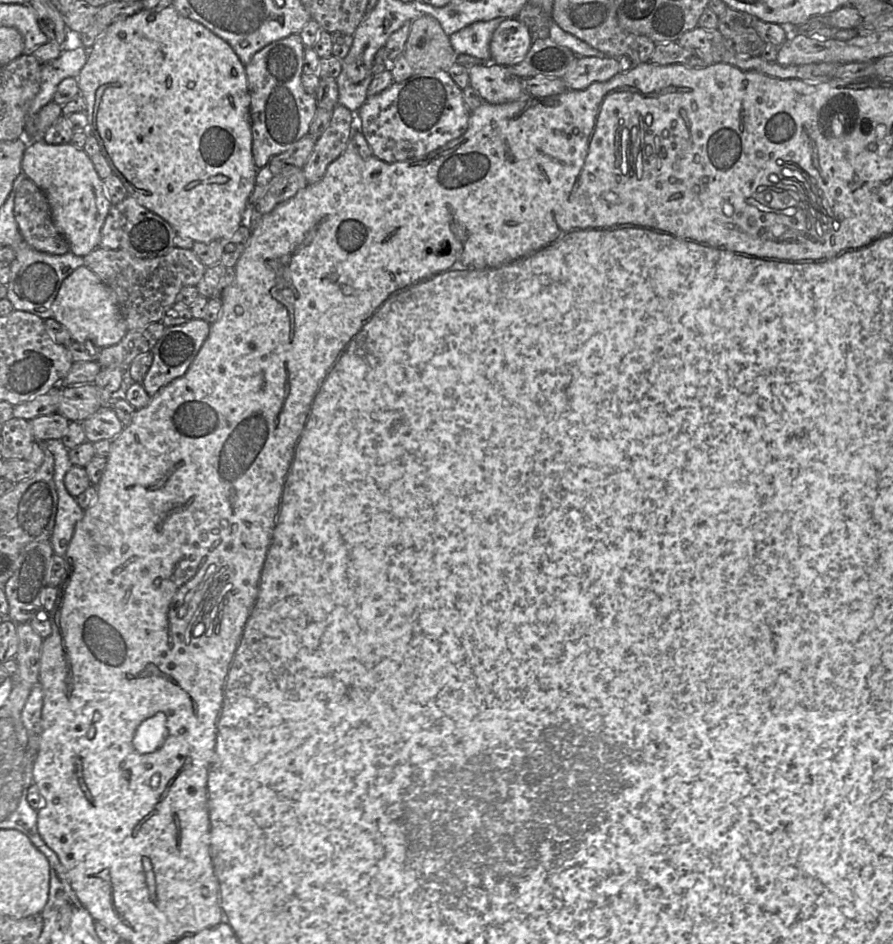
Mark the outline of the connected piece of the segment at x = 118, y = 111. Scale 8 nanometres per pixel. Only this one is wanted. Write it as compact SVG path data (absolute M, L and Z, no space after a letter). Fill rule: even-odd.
M166 7L161 10L140 10L136 14L129 16L125 19L119 20L111 24L106 31L100 36L93 47L88 51L88 59L86 64L81 69L78 77L78 85L80 89L80 94L84 97L86 102L86 115L89 122L89 133L93 134L98 140L101 153L107 158L113 172L120 178L123 182L128 195L135 198L142 206L150 210L151 212L157 214L166 220L176 231L177 235L187 236L196 242L210 243L212 241L219 241L225 237L229 237L234 233L234 231L241 225L244 224L244 211L247 208L249 197L254 189L255 180L257 176L257 171L259 170L253 160L252 154L252 132L250 126L250 95L248 90L248 82L245 66L242 64L238 58L235 51L231 46L208 30L202 24L184 17L177 10L172 7Z

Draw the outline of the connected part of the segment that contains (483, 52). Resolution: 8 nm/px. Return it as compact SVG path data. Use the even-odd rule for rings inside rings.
M504 17L490 21L478 21L450 35L450 43L457 53L466 54L482 61L490 61L490 41Z

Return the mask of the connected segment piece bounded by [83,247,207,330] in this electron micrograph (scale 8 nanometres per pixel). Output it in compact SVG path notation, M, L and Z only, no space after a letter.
M97 247L83 258L84 265L116 292L128 330L161 322L166 311L177 302L180 290L185 286L196 286L207 268L192 249L178 247L155 258L140 258L125 250Z

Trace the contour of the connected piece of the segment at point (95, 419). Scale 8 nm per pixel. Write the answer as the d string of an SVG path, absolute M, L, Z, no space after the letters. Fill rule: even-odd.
M110 405L102 407L98 412L81 423L84 427L86 440L91 443L104 439L113 440L124 428Z

